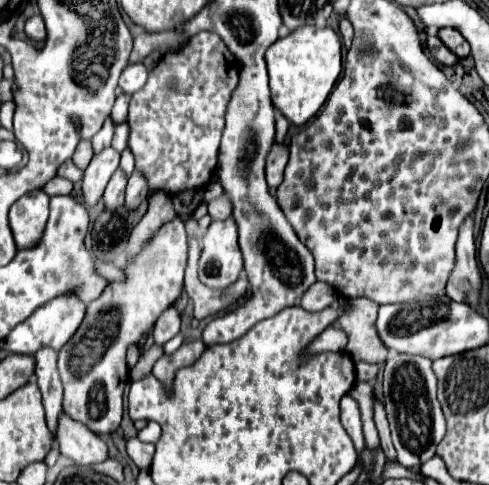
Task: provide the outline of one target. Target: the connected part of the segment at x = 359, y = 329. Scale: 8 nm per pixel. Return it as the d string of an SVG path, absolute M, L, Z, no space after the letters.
M366 298L352 300L352 306L348 310L340 308L340 320L336 320L336 324L348 334L346 350L352 354L354 362L386 362L388 348L376 330L376 302Z

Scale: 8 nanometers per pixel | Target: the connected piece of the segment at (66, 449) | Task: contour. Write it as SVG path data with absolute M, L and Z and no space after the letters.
M60 412L56 426L56 442L60 454L70 458L76 464L98 464L108 458L108 446L96 436L88 426L78 420L72 420L66 412Z

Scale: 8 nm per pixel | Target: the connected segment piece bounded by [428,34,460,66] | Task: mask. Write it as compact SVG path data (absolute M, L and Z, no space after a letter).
M430 34L430 36L428 36L428 50L430 50L430 54L432 54L440 64L444 64L444 66L454 66L454 64L460 62L460 58L458 58L454 52L450 52L436 34Z

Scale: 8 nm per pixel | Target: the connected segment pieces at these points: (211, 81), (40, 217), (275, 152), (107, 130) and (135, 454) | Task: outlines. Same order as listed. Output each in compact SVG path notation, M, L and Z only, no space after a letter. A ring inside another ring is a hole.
M200 32L176 50L162 56L158 66L148 74L148 82L142 90L132 94L128 122L130 122L130 140L128 146L136 158L136 168L146 174L150 182L150 190L164 190L170 196L182 190L198 190L204 188L214 170L218 160L218 146L224 130L224 114L232 96L232 90L238 84L240 66L236 56L226 48L216 32ZM176 80L174 90L170 90L170 82Z
M32 190L16 200L10 208L10 230L18 248L30 248L44 232L48 220L48 194Z
M274 142L274 146L266 156L266 180L270 188L276 188L282 182L286 164L288 164L288 146Z
M108 116L102 130L92 138L92 146L94 146L94 152L100 152L102 148L106 148L110 142L112 142L112 136L114 136L114 120Z
M135 437L128 440L126 450L128 450L128 456L132 458L132 462L138 468L150 468L150 462L152 462L152 456L154 456L154 444L144 444Z

